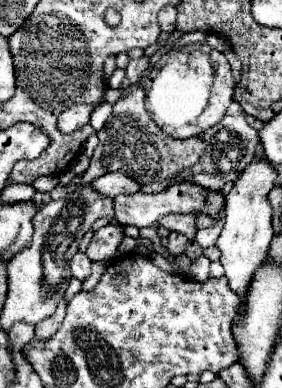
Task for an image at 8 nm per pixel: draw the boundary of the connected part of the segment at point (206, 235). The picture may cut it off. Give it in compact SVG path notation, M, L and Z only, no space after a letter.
M220 217L214 226L210 226L210 228L206 228L206 230L198 230L196 232L196 242L202 246L202 248L208 248L208 246L214 246L216 244L216 238L218 238L218 234L222 231L224 224L224 217Z

